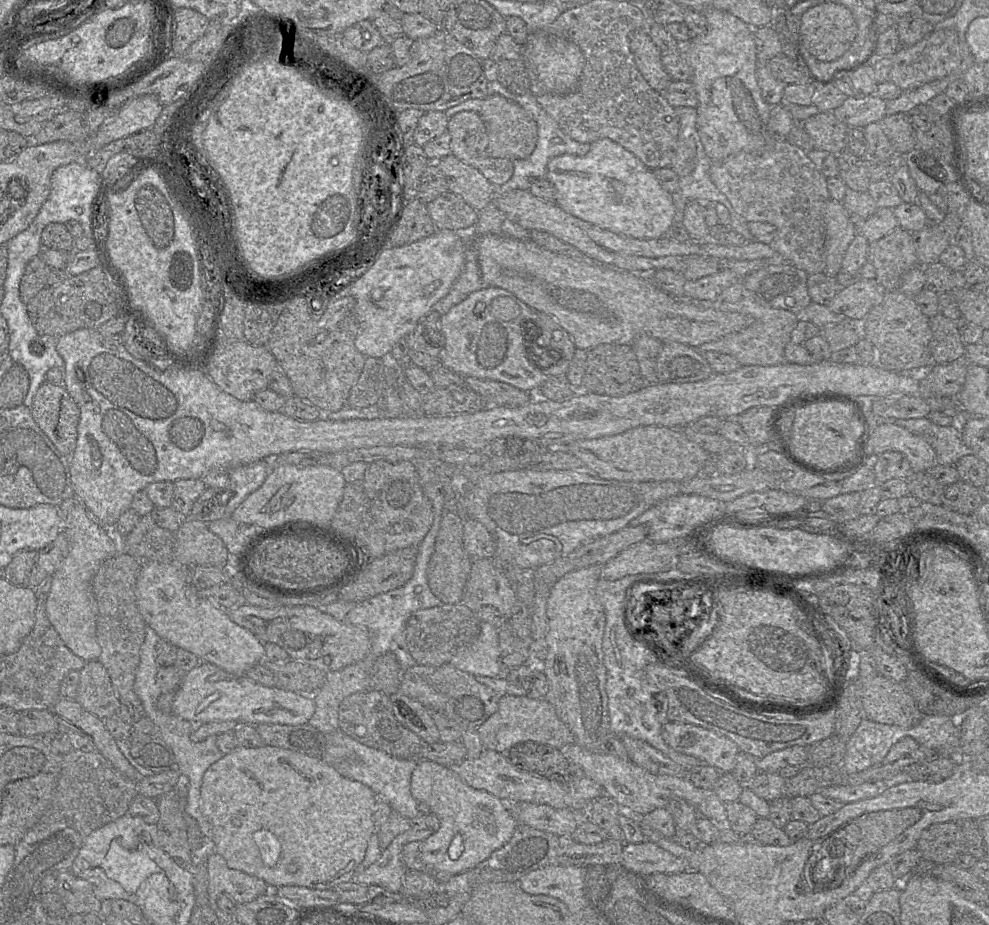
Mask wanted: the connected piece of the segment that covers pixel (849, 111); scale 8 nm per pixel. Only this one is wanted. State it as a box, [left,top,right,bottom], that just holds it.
[833,95,886,128]

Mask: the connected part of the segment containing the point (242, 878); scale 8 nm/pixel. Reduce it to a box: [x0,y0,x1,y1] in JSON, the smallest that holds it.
[207,852,271,905]

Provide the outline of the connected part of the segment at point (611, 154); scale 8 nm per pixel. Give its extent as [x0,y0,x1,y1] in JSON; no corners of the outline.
[546,138,675,239]

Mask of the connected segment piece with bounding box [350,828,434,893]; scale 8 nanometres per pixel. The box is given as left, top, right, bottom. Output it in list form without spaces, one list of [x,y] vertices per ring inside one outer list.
[[[431,829],[407,830],[398,835],[382,851],[372,865],[354,875],[352,881],[362,885],[377,885],[392,893],[400,893],[403,877],[407,871],[402,860],[402,849],[410,842],[423,842],[434,832]]]

